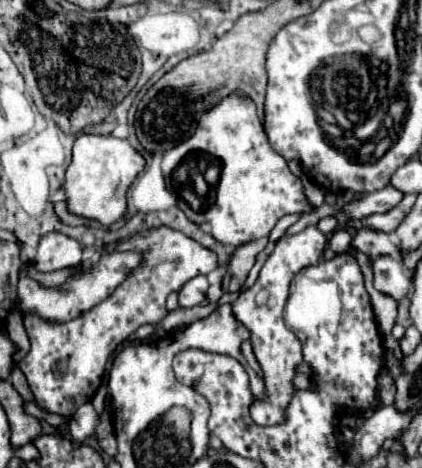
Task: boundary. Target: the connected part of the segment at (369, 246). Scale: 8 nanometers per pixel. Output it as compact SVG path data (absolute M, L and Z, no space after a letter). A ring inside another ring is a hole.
M367 227L357 231L357 235L353 237L353 247L363 251L365 255L369 255L371 259L377 257L377 255L383 255L383 253L393 255L397 251L397 247L391 243L387 233L379 233L379 231L373 231L373 229L367 229Z

